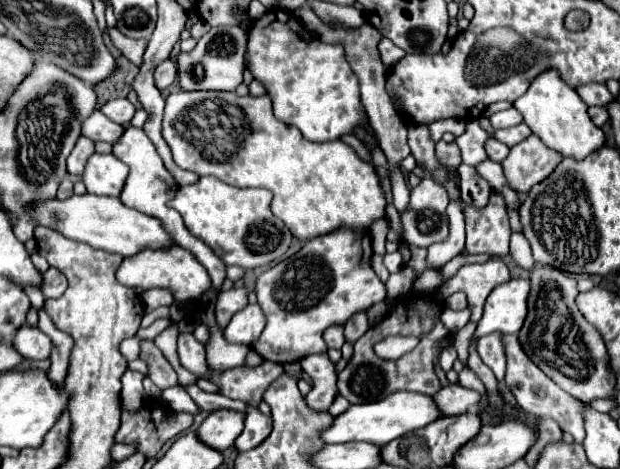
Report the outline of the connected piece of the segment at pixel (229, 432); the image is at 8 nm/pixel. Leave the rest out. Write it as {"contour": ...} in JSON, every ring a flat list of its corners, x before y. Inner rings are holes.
{"contour":[[214,411,210,413,204,423,198,427,196,435,206,443,208,447,214,447,216,451,224,451,234,445,234,439,244,429,244,415,236,411]]}

